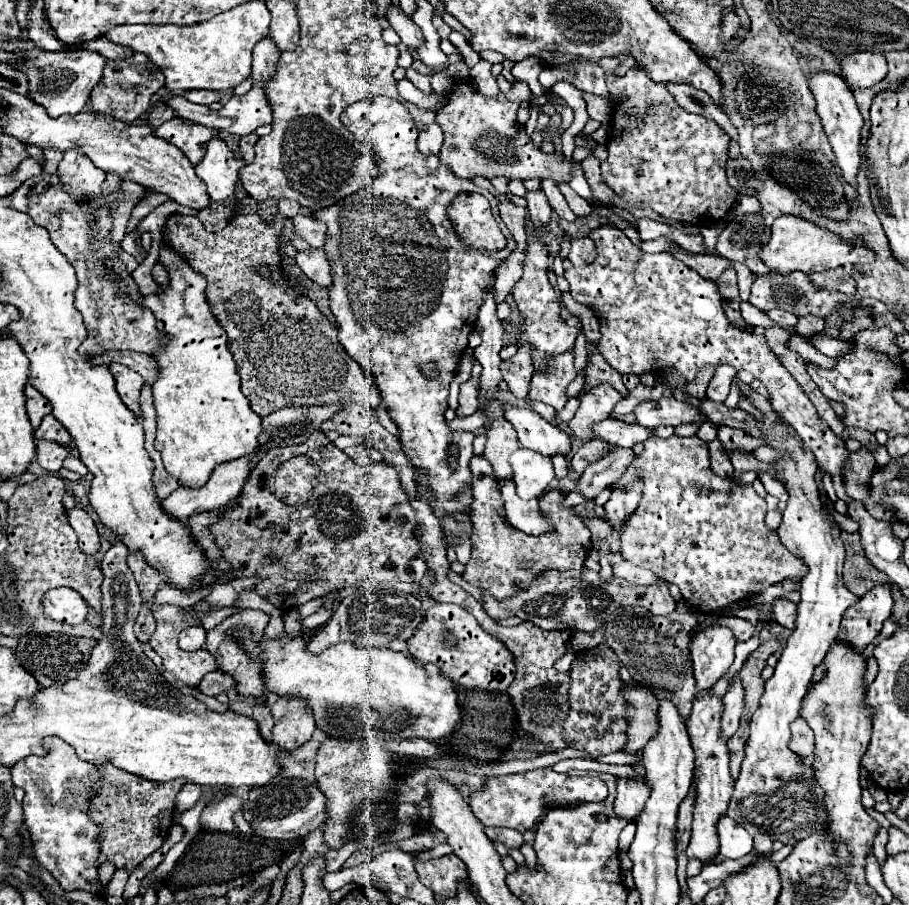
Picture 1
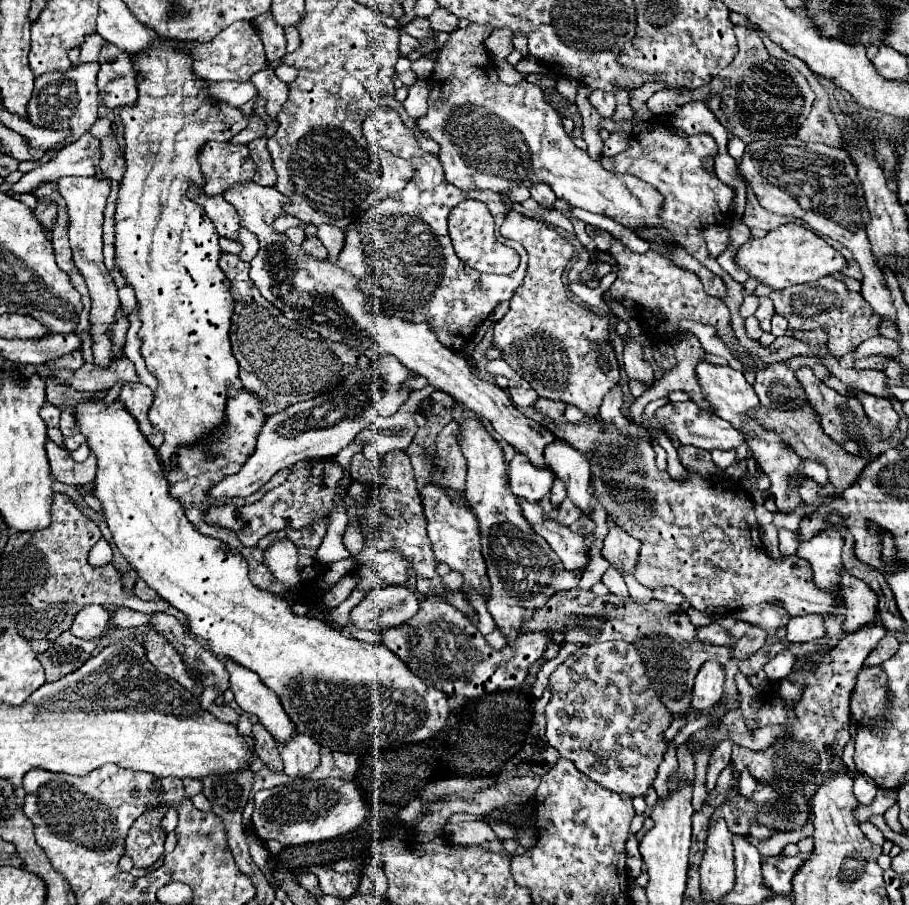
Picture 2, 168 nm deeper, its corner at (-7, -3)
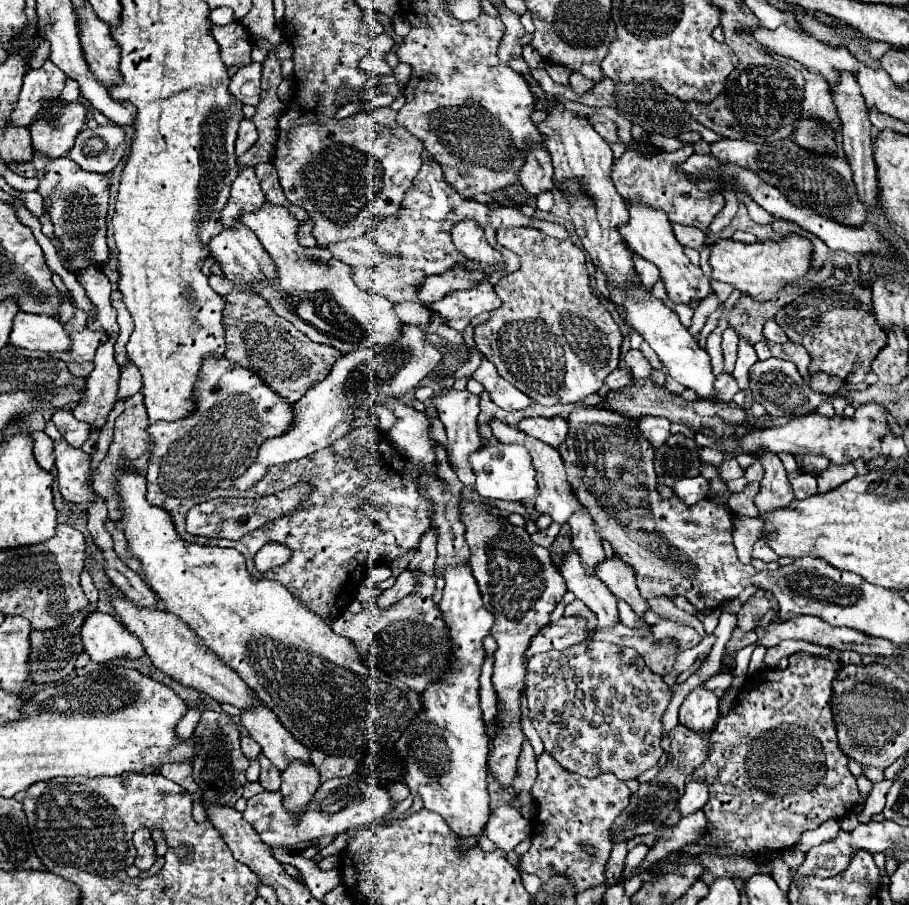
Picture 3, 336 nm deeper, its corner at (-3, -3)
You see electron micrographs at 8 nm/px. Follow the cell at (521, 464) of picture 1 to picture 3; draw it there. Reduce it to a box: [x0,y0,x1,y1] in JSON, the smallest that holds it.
[469,441,537,501]

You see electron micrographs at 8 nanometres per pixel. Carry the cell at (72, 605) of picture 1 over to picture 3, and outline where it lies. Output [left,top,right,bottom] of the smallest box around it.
[81,611,145,665]

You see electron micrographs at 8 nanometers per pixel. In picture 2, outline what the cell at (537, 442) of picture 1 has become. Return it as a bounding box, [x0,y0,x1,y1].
[545,439,591,513]

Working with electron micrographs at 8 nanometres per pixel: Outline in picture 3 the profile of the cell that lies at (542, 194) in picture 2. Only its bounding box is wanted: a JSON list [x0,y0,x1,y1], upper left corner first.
[519,145,553,195]

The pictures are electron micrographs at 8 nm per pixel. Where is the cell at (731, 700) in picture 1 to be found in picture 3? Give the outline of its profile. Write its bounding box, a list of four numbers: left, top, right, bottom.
[677,781,707,817]

